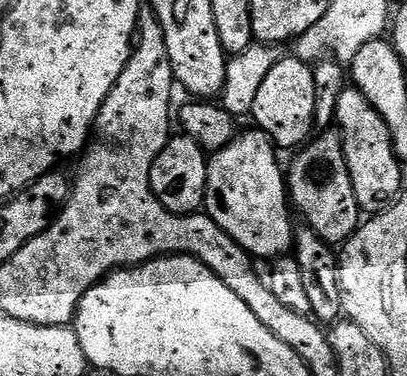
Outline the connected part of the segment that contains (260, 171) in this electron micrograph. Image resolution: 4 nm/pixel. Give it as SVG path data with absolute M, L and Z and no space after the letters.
M251 128L248 134L236 133L235 139L210 155L207 163L205 213L255 260L284 257L295 241L285 170L279 167L275 153L275 143L262 130Z

